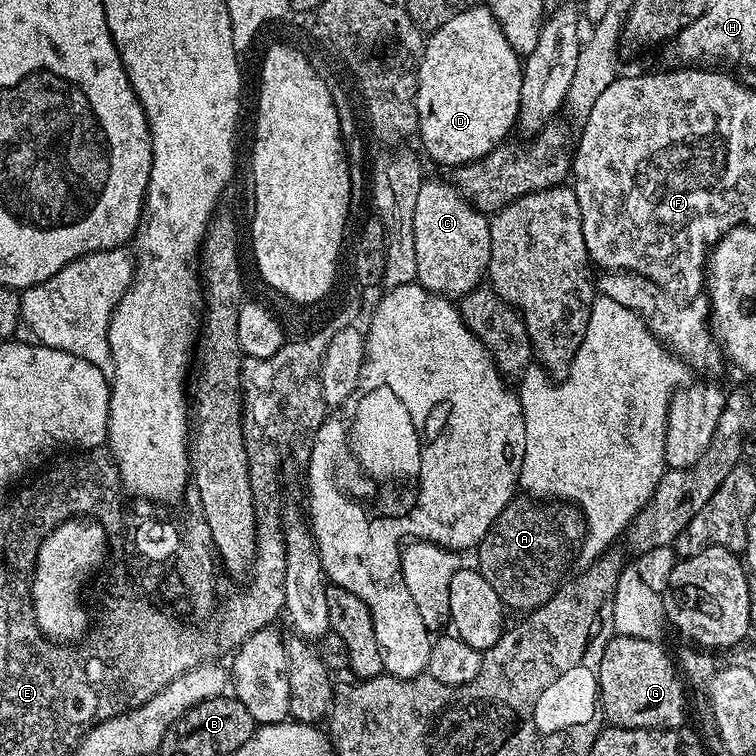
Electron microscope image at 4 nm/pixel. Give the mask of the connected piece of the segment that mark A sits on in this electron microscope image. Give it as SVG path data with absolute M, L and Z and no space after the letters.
M532 498L523 499L512 499L498 514L475 549L474 564L486 582L494 586L494 594L498 594L505 609L517 608L520 614L527 614L555 596L558 581L565 575L568 551L581 539L584 522L575 507L545 506Z

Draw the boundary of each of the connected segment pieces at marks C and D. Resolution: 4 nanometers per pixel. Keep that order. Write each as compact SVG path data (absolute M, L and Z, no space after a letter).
M425 179L418 190L418 203L414 205L414 258L418 258L418 270L415 283L421 284L426 290L430 290L439 296L459 298L465 296L470 290L481 287L482 281L488 275L488 263L490 262L490 220L485 213L478 211L472 203L456 189L455 183L444 180Z
M487 6L467 8L462 14L454 14L450 22L435 29L429 36L432 37L429 40L427 37L415 71L418 86L416 109L420 119L418 140L424 143L429 158L440 164L472 164L505 143L509 139L508 131L517 127L524 73L521 57L506 40Z

